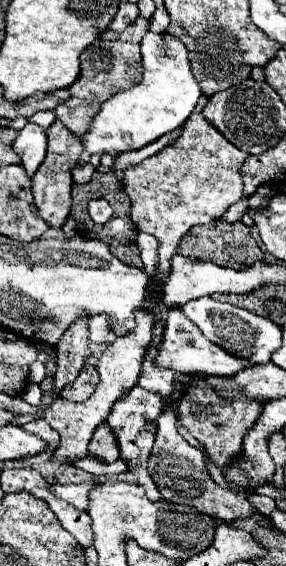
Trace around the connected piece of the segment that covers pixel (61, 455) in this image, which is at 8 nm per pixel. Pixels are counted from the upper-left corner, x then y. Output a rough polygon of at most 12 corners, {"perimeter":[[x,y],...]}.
{"perimeter":[[155,316],[101,354],[99,384],[85,402],[55,398],[43,420],[61,442],[61,468],[85,458],[95,428],[137,384]]}

